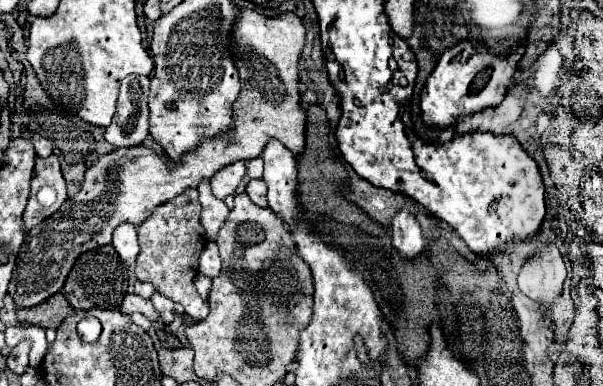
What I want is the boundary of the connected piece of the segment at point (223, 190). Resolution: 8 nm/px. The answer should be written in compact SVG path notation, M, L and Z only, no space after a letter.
M235 162L219 170L211 180L211 190L219 200L225 200L227 196L235 194L237 186L241 184L245 176L245 162Z

